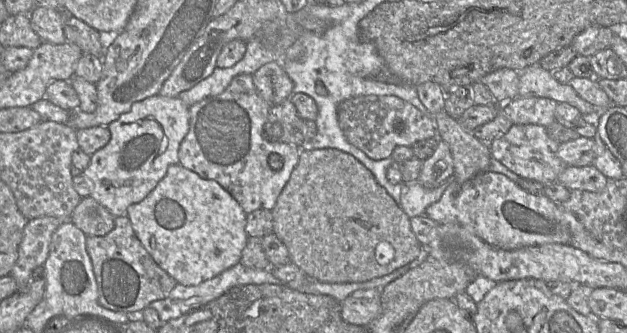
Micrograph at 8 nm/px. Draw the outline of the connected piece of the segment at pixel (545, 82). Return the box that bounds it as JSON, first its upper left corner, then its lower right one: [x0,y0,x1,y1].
[518,64,610,119]

